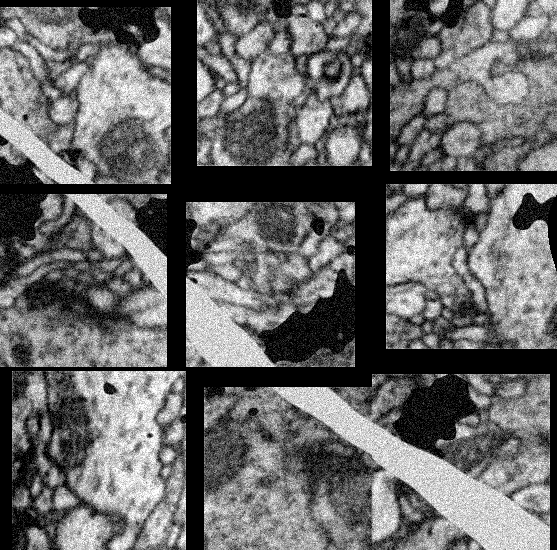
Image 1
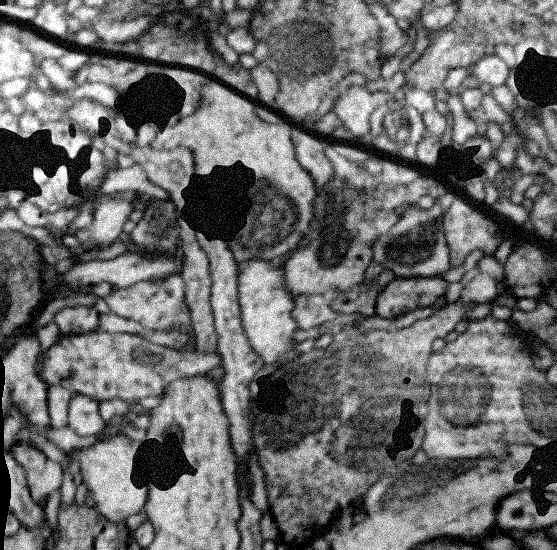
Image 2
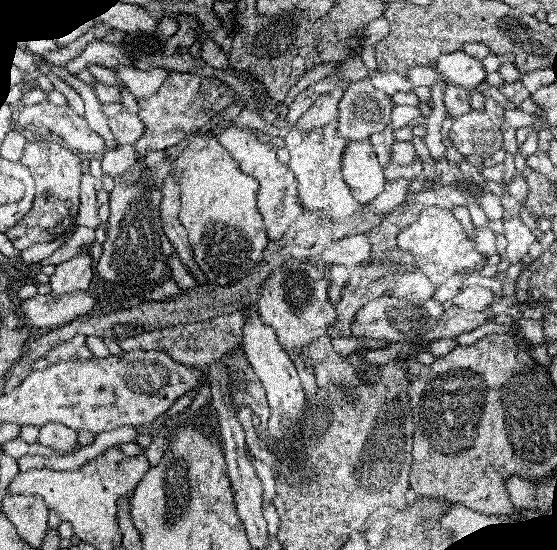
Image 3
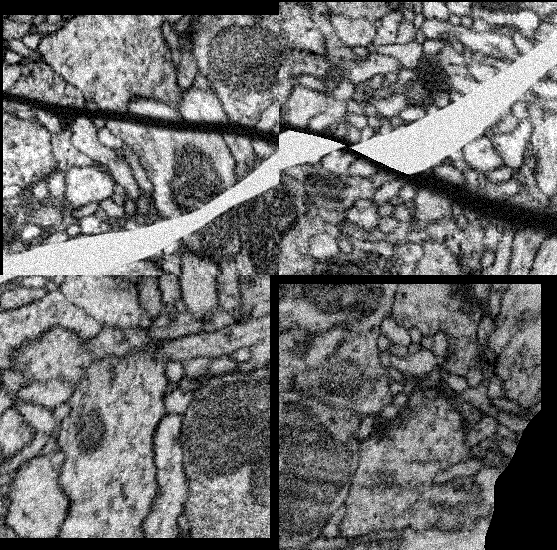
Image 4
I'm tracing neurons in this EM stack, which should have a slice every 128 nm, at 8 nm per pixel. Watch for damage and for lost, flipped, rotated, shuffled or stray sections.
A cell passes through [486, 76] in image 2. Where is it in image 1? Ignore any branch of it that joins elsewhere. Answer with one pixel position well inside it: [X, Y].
[511, 6]

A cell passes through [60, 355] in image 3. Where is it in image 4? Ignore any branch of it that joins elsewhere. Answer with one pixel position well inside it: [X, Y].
[21, 296]

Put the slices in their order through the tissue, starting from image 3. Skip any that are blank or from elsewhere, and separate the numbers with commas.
3, 2, 4, 1

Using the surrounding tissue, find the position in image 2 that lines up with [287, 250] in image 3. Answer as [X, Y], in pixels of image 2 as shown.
[331, 231]

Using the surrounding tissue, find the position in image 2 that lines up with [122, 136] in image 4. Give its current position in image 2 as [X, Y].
[176, 147]

